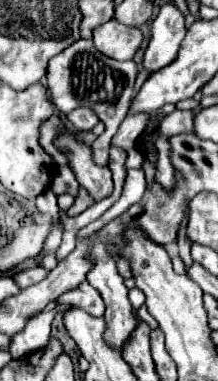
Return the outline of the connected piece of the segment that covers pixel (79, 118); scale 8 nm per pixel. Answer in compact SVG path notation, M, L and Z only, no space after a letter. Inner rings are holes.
M78 107L78 111L70 111L66 119L76 131L90 131L98 123L98 115L94 115L94 111L90 111L88 107Z

